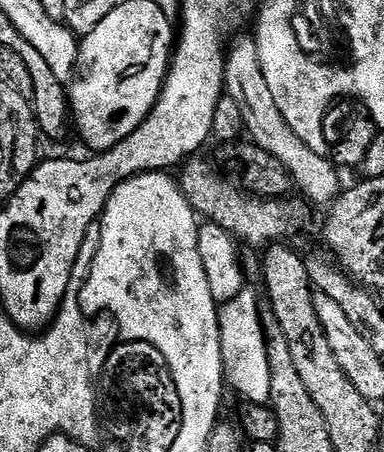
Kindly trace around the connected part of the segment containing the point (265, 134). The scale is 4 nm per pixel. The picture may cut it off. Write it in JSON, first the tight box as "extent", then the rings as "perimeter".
{"extent":[223,36,340,206],"perimeter":[[[254,36],[239,37],[230,42],[223,62],[223,88],[229,100],[235,104],[237,116],[245,126],[245,133],[252,138],[254,145],[269,151],[273,159],[278,159],[289,171],[296,190],[300,189],[315,205],[330,206],[340,196],[340,170],[324,154],[313,151],[285,123],[277,101],[273,99],[273,91],[269,91],[269,83],[265,83],[265,71],[261,71],[259,52]]]}

